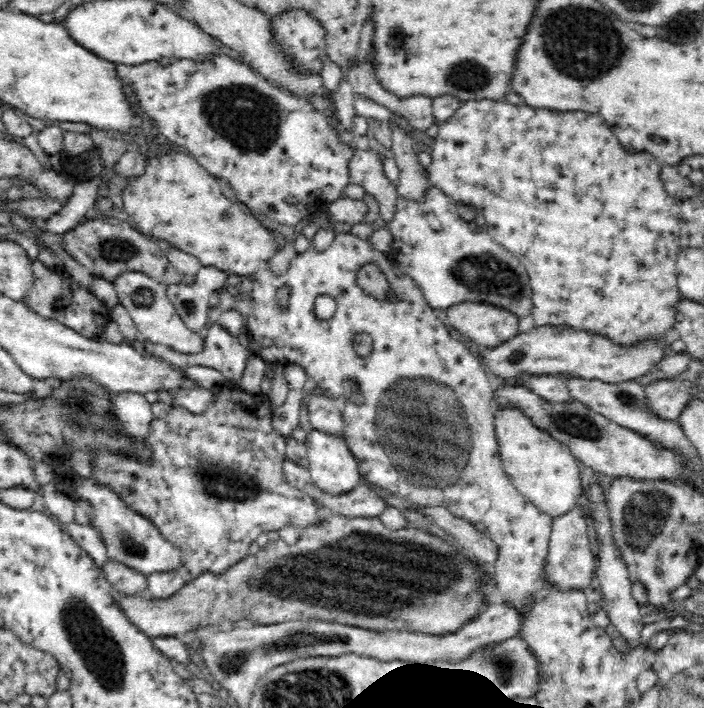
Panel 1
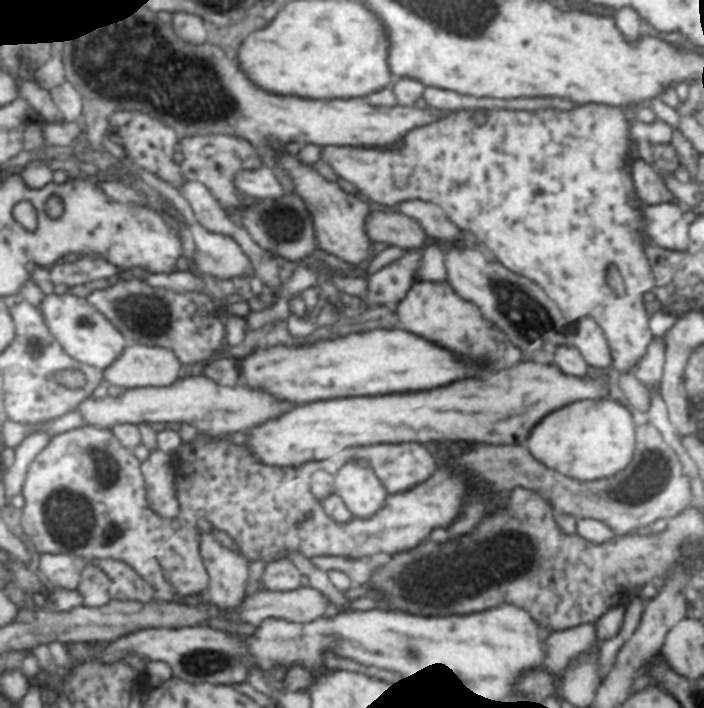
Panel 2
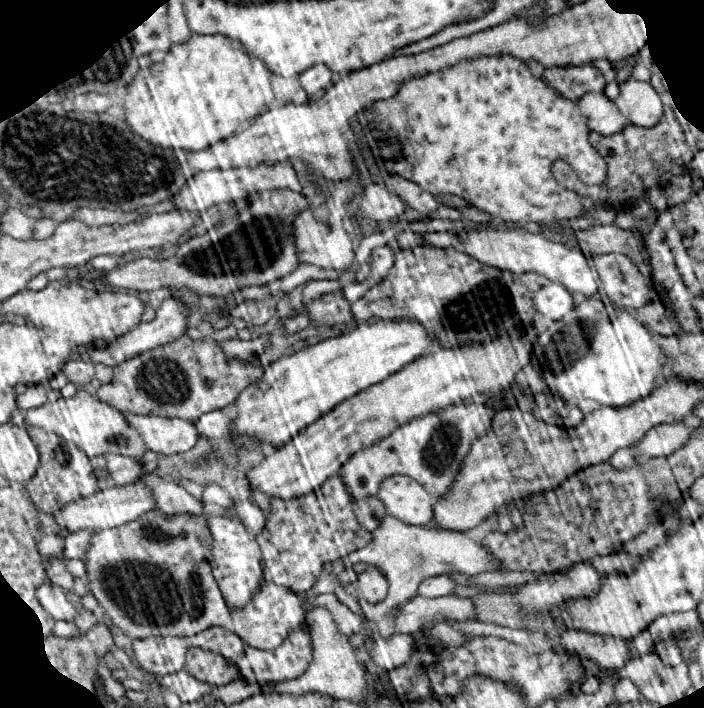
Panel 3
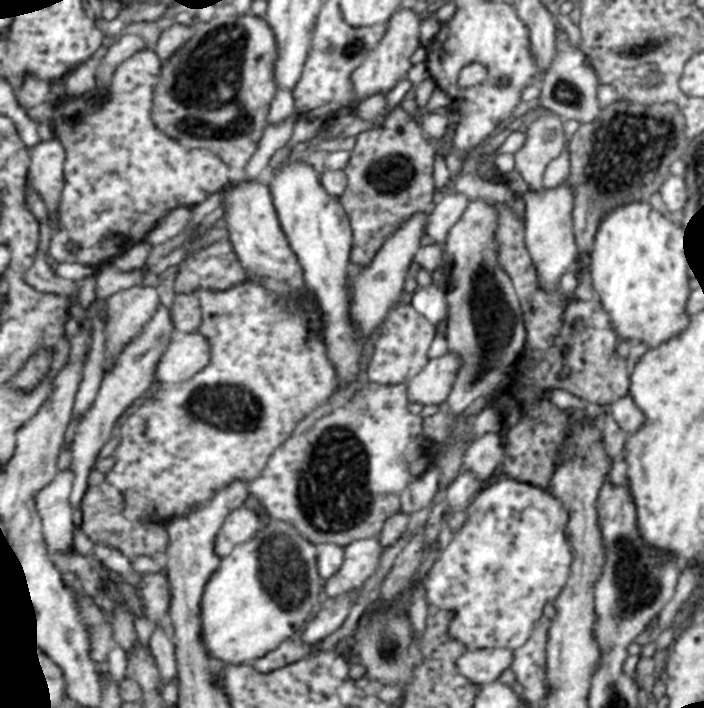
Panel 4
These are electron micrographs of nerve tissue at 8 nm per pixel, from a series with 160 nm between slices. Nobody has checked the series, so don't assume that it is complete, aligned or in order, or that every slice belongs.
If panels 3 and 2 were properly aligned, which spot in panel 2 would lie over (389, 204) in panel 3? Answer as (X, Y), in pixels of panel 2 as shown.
(432, 235)

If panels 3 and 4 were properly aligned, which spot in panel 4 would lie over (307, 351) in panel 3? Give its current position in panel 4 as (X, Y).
(370, 313)

